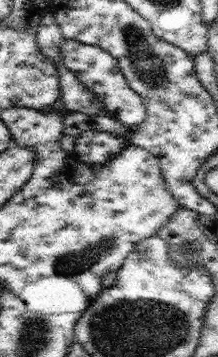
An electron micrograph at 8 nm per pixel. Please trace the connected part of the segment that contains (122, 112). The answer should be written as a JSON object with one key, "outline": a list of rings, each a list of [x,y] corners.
{"outline":[[[63,39],[61,56],[63,56],[64,65],[101,100],[105,113],[127,127],[140,125],[145,121],[147,110],[145,110],[143,98],[129,87],[116,59],[111,54],[99,46],[87,45],[73,39]]]}

